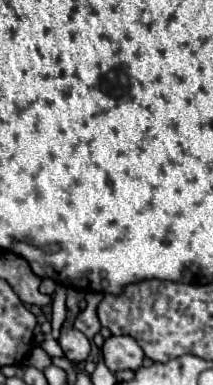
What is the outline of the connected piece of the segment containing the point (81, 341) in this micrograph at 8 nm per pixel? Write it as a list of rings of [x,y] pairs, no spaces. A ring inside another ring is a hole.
[[[61,328],[61,336],[59,336],[59,346],[63,348],[63,354],[75,362],[75,364],[81,364],[87,360],[89,356],[89,340],[85,338],[85,334],[81,334],[79,330],[75,328]]]

